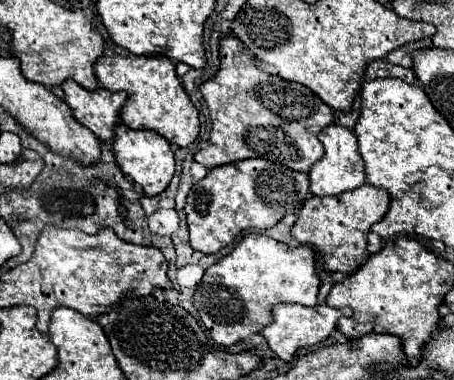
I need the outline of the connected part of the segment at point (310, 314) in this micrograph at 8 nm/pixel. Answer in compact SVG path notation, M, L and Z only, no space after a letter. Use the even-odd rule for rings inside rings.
M280 303L274 307L274 323L268 325L262 335L266 337L270 349L282 359L290 361L298 349L312 347L316 343L322 343L330 337L330 333L336 329L340 317L350 317L352 309L334 309L326 303L320 303L316 307L304 307L298 303Z

